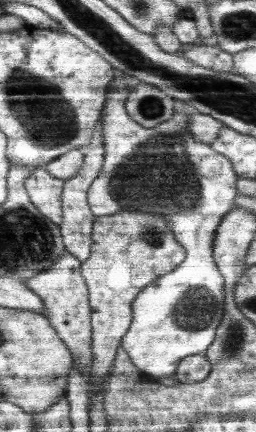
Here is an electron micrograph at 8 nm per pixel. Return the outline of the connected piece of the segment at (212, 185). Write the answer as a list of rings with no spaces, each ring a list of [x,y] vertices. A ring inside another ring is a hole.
[[[117,73],[111,81],[111,85],[108,87],[107,101],[103,107],[103,117],[101,117],[101,127],[103,127],[103,142],[105,143],[105,171],[101,171],[101,179],[97,179],[97,183],[93,183],[93,191],[89,191],[89,205],[93,207],[94,216],[107,216],[115,215],[119,211],[145,211],[145,213],[153,213],[153,215],[163,215],[165,219],[169,221],[169,227],[176,233],[176,239],[181,243],[181,247],[184,247],[187,252],[187,257],[184,261],[176,267],[175,270],[170,271],[163,277],[156,279],[151,285],[145,287],[141,291],[139,297],[132,303],[132,323],[129,326],[128,333],[124,335],[124,339],[121,342],[120,347],[128,352],[128,359],[147,376],[147,378],[160,378],[166,376],[175,375],[178,363],[189,355],[203,354],[206,349],[213,343],[215,339],[216,329],[223,318],[223,310],[225,310],[225,289],[223,289],[223,275],[219,273],[217,265],[213,265],[213,245],[216,243],[216,231],[219,222],[228,215],[232,210],[233,203],[236,203],[238,192],[236,188],[236,180],[239,176],[236,173],[236,169],[233,167],[232,161],[225,155],[221,155],[221,152],[217,152],[211,144],[203,143],[203,141],[197,140],[192,132],[189,131],[188,123],[189,117],[192,115],[186,114],[182,111],[175,111],[173,117],[157,125],[157,127],[147,128],[143,124],[139,124],[132,120],[125,111],[125,100],[129,97],[129,92],[132,88],[130,80],[123,76],[121,73]]]

